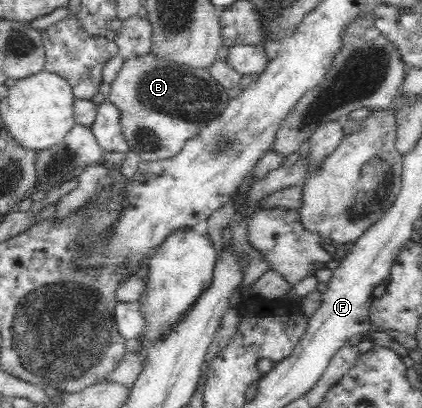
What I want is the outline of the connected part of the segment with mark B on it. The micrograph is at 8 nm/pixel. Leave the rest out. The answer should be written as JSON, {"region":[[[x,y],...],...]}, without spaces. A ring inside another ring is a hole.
{"region":[[[147,53],[123,62],[117,78],[111,83],[108,101],[121,112],[121,132],[130,151],[137,153],[142,162],[149,162],[179,154],[189,139],[223,113],[229,103],[229,96],[227,90],[213,80],[207,69],[178,67],[166,59]]]}

